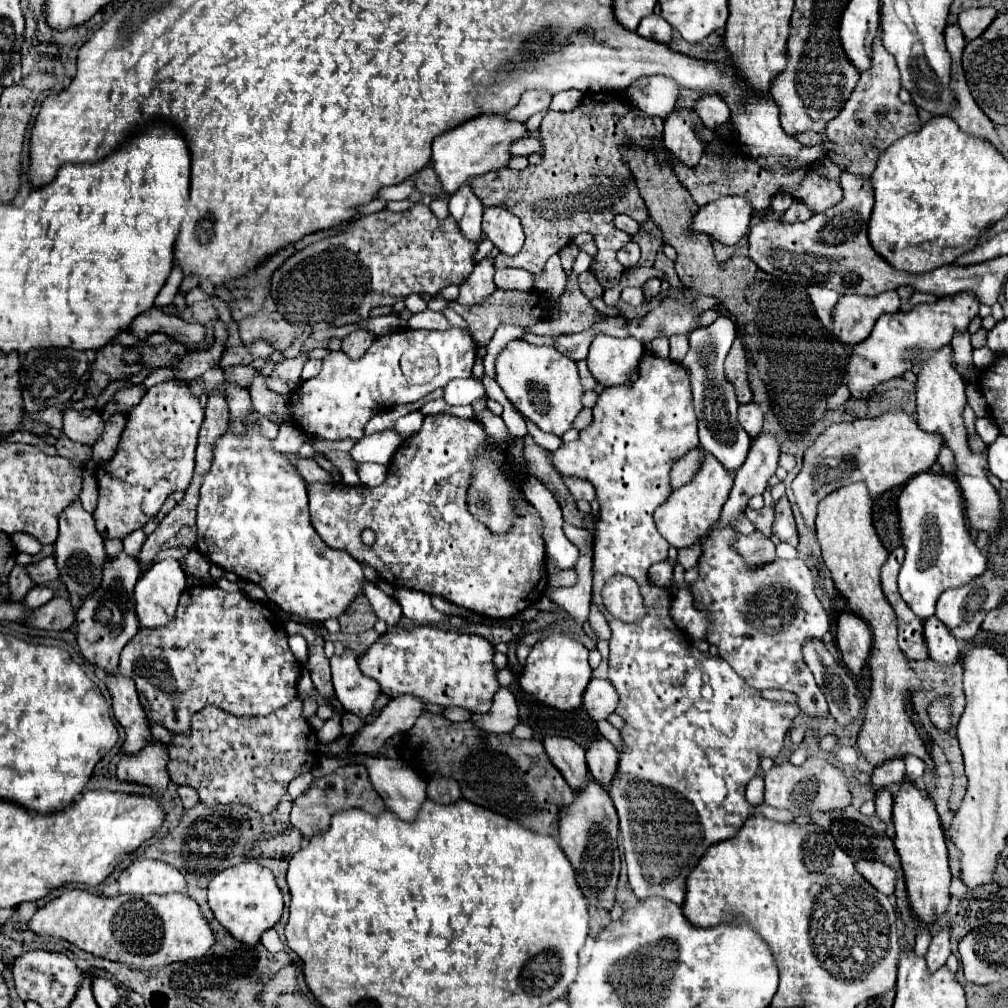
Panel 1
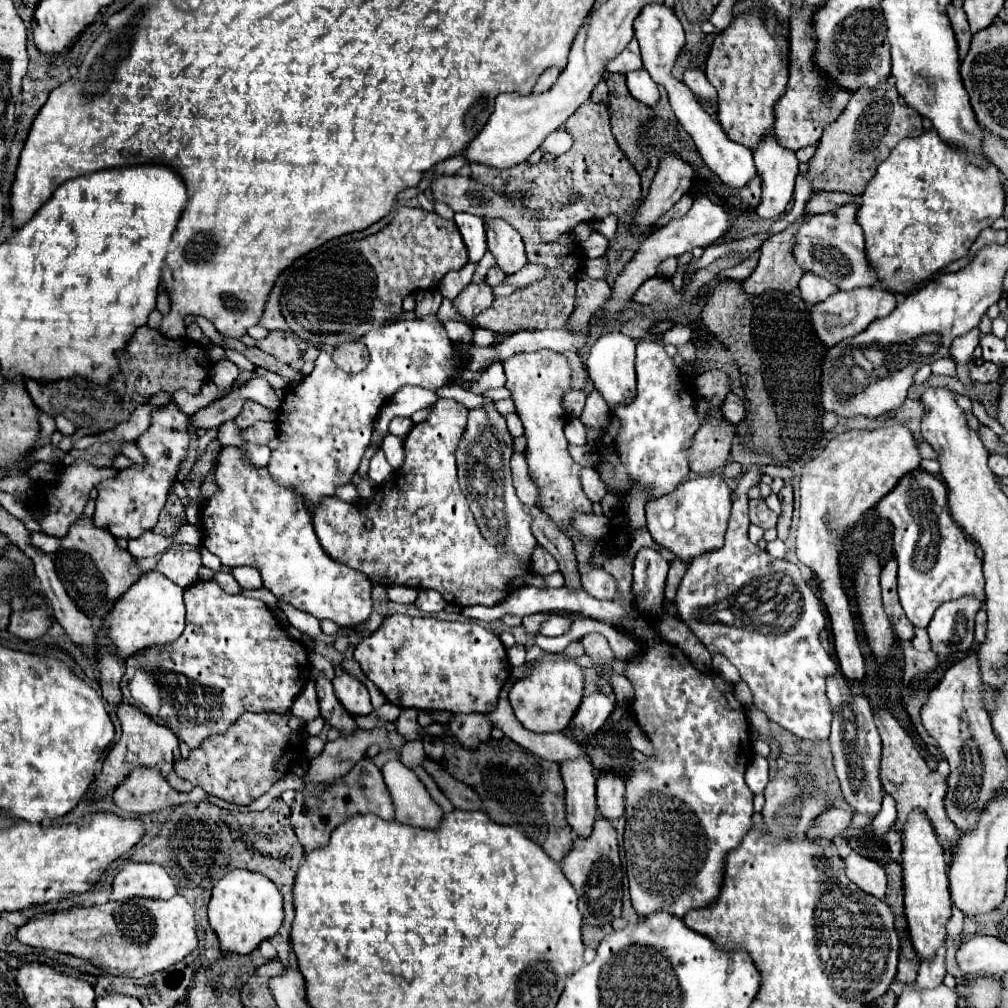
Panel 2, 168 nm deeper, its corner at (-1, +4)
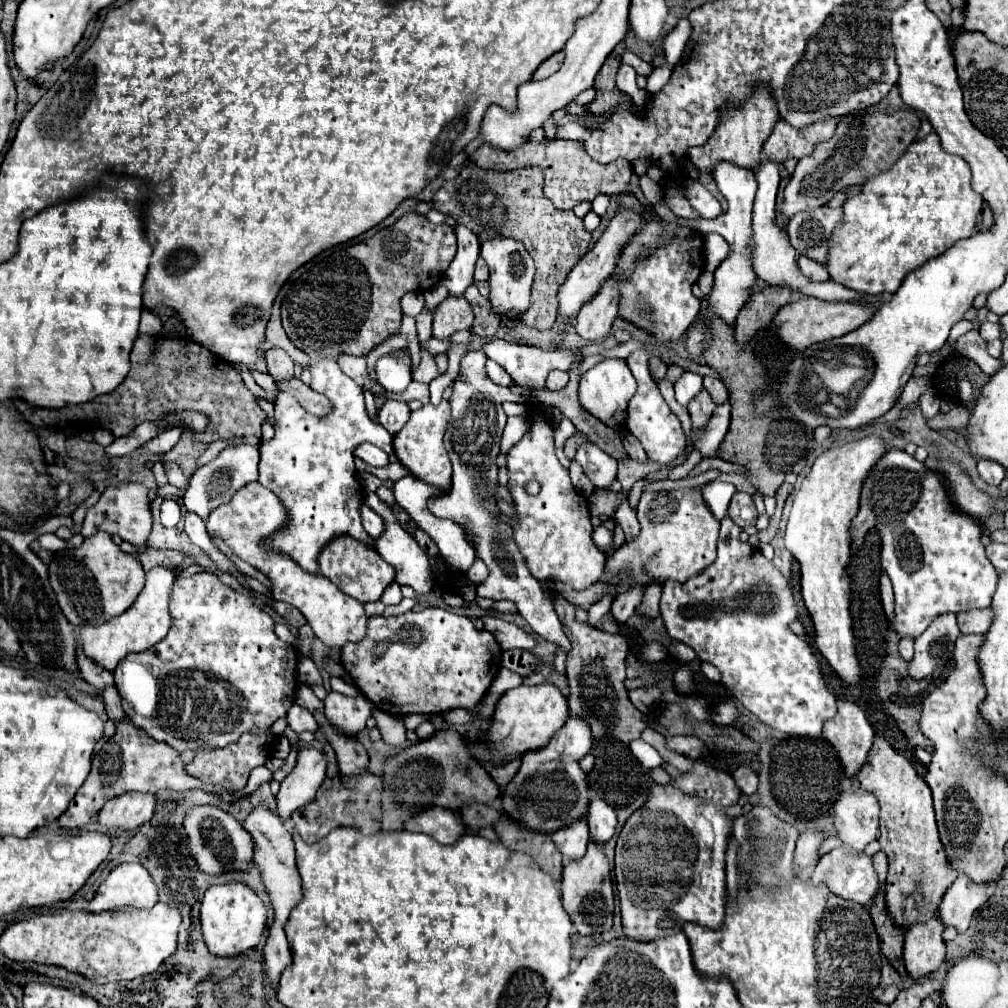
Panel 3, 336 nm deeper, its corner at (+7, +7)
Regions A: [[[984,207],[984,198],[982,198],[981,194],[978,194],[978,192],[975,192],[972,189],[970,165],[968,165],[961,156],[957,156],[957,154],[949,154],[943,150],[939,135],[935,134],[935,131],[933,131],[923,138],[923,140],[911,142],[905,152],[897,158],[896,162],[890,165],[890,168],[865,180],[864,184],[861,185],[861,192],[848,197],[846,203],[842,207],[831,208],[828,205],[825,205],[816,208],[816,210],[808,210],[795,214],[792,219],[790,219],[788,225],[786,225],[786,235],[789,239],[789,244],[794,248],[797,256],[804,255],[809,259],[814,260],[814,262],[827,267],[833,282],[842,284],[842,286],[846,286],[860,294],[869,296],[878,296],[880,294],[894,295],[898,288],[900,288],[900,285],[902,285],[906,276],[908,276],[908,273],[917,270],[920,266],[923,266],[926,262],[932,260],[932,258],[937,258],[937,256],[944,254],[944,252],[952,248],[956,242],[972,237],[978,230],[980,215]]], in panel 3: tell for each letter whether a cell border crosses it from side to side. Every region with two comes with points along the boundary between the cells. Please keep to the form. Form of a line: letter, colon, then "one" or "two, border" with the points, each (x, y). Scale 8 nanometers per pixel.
A: two, border (842, 207), (842, 223), (831, 237), (830, 249), (827, 252), (827, 266)

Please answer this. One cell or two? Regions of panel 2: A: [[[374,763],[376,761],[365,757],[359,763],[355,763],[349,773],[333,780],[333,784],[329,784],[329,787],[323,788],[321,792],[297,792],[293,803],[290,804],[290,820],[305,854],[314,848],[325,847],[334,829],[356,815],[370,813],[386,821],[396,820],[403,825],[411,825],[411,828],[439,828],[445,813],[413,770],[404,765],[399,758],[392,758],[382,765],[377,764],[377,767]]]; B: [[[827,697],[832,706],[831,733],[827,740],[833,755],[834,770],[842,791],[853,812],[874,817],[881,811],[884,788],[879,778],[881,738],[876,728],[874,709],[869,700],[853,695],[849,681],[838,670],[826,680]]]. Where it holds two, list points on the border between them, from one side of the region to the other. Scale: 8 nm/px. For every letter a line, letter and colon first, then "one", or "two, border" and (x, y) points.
A: two, border (380, 765), (380, 772), (394, 807), (395, 819)
B: one

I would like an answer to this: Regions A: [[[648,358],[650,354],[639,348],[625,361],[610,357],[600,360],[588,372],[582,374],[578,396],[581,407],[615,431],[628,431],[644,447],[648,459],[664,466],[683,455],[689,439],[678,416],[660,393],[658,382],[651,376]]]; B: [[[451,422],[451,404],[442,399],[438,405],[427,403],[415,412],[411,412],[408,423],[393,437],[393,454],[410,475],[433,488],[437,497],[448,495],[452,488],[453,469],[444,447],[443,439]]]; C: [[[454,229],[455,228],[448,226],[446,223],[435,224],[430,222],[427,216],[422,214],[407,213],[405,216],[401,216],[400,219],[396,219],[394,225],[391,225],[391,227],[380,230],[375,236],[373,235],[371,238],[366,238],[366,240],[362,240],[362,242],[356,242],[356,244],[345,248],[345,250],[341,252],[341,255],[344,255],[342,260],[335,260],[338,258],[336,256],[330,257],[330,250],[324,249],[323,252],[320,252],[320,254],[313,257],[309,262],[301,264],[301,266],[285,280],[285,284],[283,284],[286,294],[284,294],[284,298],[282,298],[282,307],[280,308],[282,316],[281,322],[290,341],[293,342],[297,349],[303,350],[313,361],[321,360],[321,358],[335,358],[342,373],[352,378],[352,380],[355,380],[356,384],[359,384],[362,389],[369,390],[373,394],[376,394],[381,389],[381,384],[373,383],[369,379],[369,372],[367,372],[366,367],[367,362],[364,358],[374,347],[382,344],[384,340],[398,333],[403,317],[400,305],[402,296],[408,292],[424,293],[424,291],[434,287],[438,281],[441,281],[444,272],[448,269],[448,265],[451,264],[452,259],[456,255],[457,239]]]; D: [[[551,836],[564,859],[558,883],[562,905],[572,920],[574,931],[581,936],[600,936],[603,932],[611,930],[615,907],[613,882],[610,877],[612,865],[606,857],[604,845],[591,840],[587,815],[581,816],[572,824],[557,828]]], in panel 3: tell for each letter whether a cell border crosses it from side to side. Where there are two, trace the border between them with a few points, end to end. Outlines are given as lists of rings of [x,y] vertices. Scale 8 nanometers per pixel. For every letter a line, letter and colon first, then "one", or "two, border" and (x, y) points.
A: two, border (625, 361), (635, 380), (636, 388), (627, 403), (624, 429)
B: one
C: two, border (365, 356), (341, 352), (334, 357)
D: two, border (590, 839), (581, 856), (564, 862)

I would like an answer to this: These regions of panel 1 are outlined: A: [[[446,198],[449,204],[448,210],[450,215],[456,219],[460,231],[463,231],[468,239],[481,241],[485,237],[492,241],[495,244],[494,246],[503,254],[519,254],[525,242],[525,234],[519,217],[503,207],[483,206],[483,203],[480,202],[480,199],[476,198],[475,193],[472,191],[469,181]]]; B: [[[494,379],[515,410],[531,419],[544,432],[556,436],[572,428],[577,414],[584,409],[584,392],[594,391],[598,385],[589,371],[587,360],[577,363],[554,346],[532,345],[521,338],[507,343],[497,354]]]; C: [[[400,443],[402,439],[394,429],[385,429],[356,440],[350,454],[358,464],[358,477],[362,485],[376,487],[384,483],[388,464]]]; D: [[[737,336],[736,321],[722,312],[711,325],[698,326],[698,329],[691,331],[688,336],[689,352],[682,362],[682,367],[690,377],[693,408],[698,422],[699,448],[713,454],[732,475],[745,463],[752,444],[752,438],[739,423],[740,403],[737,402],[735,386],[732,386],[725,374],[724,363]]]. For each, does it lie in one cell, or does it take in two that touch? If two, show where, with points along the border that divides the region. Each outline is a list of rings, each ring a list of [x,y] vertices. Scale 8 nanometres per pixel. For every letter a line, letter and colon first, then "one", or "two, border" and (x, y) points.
A: two, border (486, 206), (481, 216), (481, 231), (484, 236)
B: two, border (577, 363), (580, 384), (584, 391)
C: two, border (358, 464), (369, 461), (387, 466)
D: one

